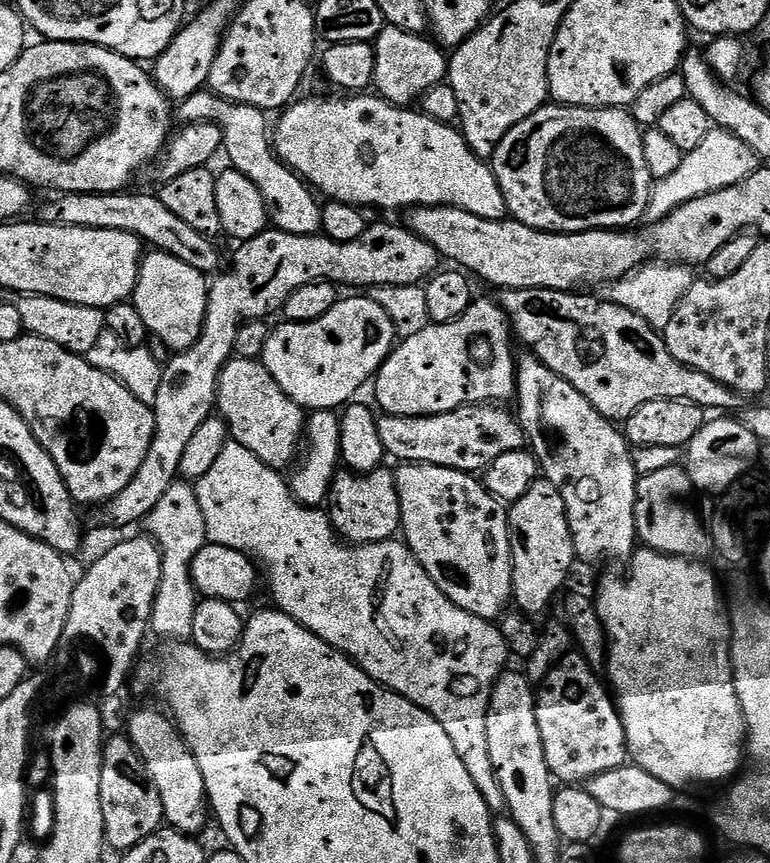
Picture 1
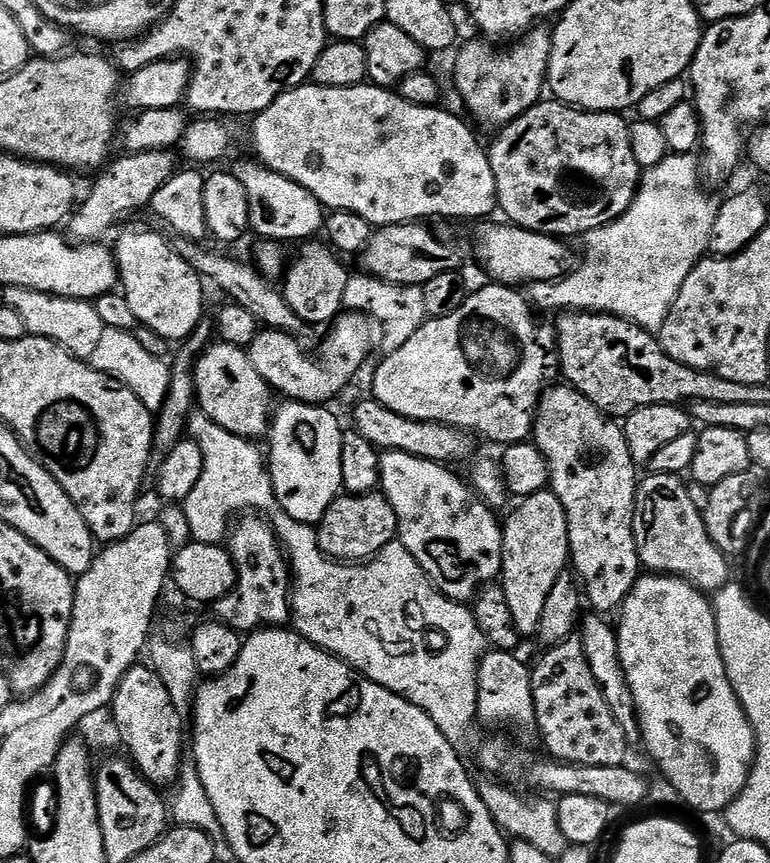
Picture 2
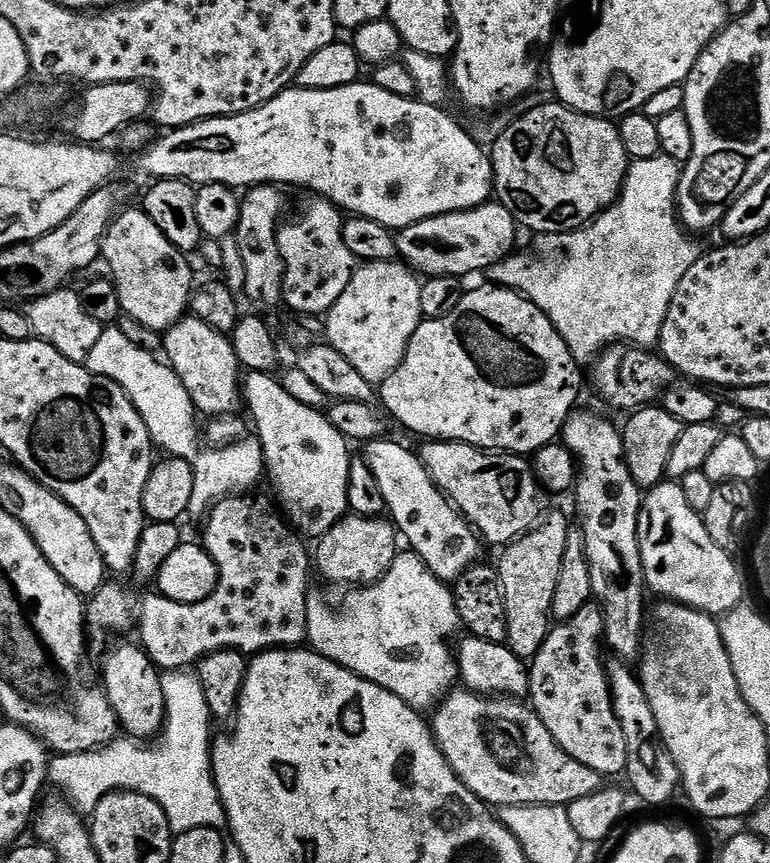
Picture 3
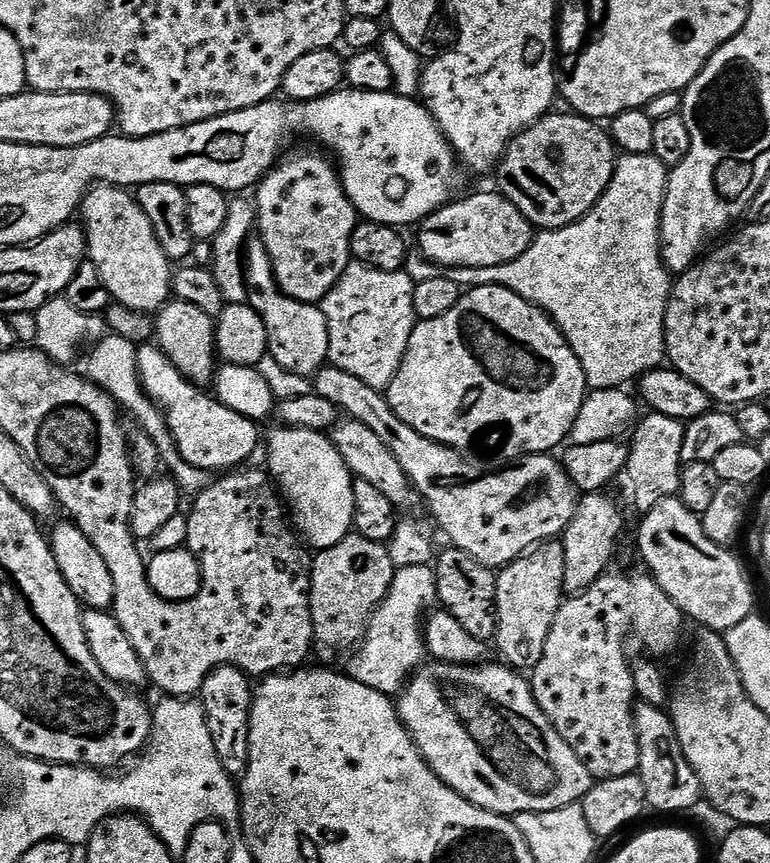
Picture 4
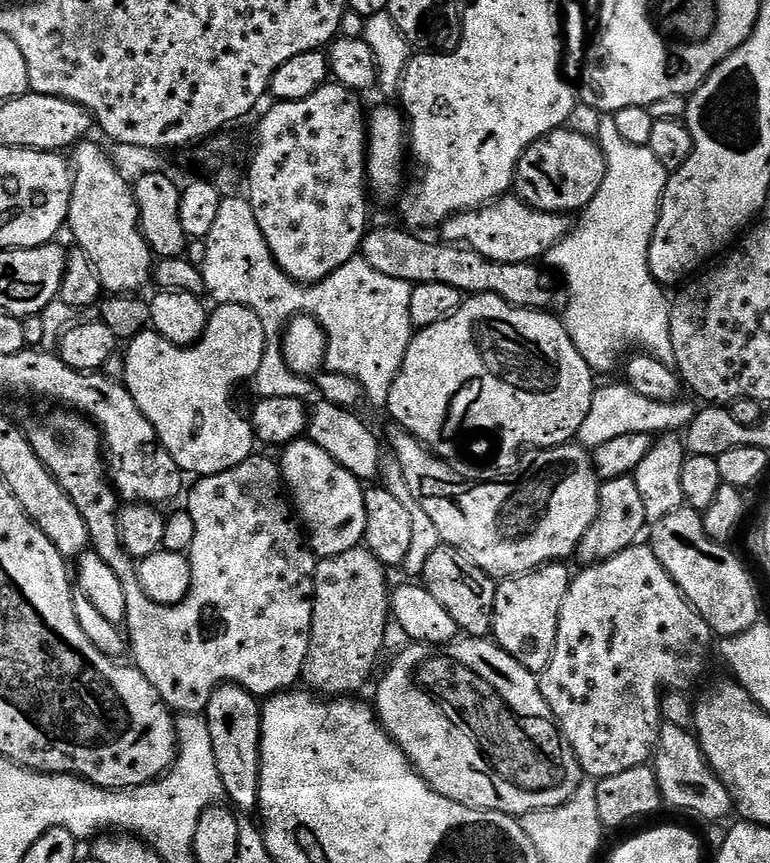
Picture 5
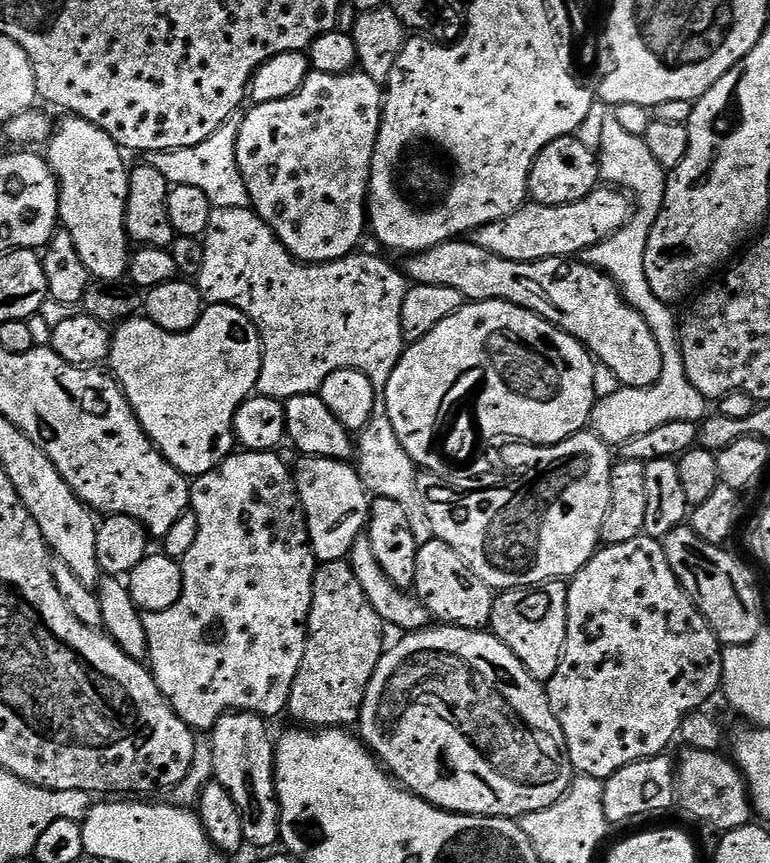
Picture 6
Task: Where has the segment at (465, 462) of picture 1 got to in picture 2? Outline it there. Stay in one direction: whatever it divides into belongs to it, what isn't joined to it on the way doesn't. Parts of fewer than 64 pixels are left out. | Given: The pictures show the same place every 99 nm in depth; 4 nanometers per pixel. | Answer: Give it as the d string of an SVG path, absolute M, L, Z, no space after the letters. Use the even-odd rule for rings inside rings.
M375 398L360 400L356 404L356 409L352 412L354 430L366 438L375 448L384 452L405 452L414 454L418 458L433 460L436 464L445 466L457 466L463 460L471 461L472 440L469 433L461 432L459 428L452 428L448 424L431 424L421 420L411 420L402 414L394 414L386 406L379 404Z

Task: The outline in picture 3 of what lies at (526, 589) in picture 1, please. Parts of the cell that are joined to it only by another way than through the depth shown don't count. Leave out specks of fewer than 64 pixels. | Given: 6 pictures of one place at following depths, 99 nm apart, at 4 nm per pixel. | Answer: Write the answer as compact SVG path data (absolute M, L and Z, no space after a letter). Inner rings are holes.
M551 512L531 532L525 532L519 540L507 545L503 549L504 557L498 563L508 623L506 643L508 649L525 662L538 654L549 634L554 590L558 587L558 570L562 570L562 554L566 554L570 521L560 512Z

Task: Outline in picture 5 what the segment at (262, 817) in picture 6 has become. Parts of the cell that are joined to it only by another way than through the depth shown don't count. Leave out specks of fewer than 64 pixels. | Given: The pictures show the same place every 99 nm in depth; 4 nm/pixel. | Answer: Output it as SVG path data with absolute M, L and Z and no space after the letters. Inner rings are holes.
M223 684L210 694L210 702L206 709L210 742L214 742L214 758L218 762L218 774L222 778L224 796L232 799L231 803L241 813L255 813L260 807L258 790L261 707L261 701L248 693L245 688L239 688L237 684Z

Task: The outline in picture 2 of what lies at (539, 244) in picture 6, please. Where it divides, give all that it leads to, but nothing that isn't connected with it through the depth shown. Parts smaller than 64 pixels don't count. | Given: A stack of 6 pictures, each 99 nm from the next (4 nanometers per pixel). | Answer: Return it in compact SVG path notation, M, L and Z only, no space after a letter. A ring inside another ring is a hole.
M420 222L411 224L385 224L373 231L372 238L358 260L365 273L376 276L391 284L419 284L438 278L438 274L455 272L461 266L464 256L452 244L439 240L434 233Z

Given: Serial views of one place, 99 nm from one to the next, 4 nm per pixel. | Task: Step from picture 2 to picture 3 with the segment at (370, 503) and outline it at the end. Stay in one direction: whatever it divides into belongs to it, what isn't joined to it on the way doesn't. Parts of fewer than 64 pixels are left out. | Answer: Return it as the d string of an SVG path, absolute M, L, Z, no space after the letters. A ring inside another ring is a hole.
M370 516L342 517L324 536L314 544L314 568L321 572L332 584L348 584L344 586L363 586L372 584L386 570L390 570L390 562L394 562L398 551L398 533L396 525L388 518Z

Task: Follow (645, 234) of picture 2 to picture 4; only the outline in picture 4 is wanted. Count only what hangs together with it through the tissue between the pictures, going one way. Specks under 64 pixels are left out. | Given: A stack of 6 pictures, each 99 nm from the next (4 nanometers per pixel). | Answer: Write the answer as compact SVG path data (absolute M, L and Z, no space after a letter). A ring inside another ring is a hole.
M624 154L617 159L614 178L598 202L578 222L565 228L549 228L533 235L532 244L514 262L485 268L450 268L446 274L462 286L500 284L535 304L551 316L566 342L574 350L586 374L589 389L604 392L635 381L665 363L664 315L673 277L660 256L662 206L668 193L670 169L651 154Z

